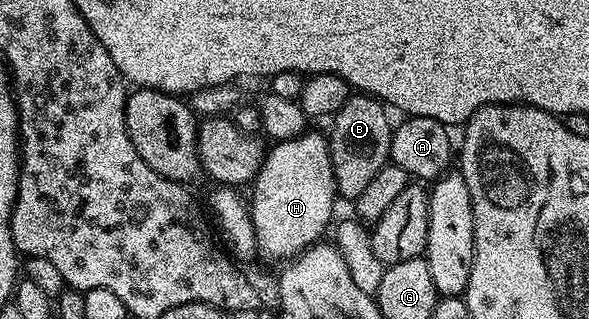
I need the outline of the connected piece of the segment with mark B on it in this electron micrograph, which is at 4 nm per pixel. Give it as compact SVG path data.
M354 93L343 104L343 108L339 108L339 112L333 115L331 125L333 127L327 130L329 139L329 154L331 156L331 164L333 165L333 179L337 185L336 193L341 194L350 200L356 200L361 197L361 193L367 188L367 184L371 184L371 180L375 180L375 176L379 176L379 172L390 161L389 145L393 139L393 130L391 122L389 126L389 118L387 115L387 107L385 103L378 98L374 98L372 94Z

